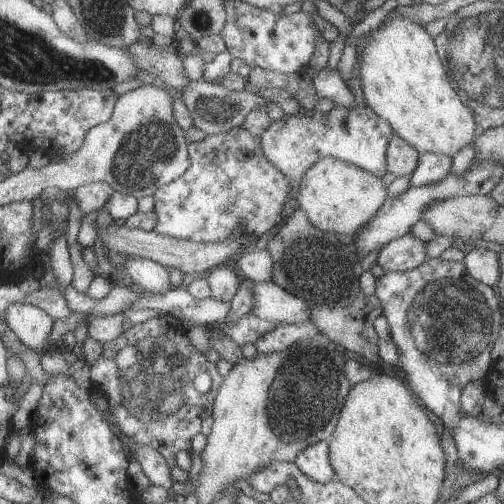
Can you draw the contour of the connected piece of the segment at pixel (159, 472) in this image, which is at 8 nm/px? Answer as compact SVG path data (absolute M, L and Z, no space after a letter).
M138 445L137 450L135 450L135 456L139 458L143 470L146 471L147 477L153 485L161 486L167 490L172 488L171 466L167 458L158 449L152 445Z

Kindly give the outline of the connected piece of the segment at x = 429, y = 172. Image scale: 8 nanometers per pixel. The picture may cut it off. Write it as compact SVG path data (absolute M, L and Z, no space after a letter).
M420 154L419 167L410 178L412 186L429 186L445 180L453 172L452 158L443 154Z

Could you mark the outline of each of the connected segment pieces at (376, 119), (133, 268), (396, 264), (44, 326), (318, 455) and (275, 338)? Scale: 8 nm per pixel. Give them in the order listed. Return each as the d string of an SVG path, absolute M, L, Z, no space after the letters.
M369 105L357 108L338 106L328 112L302 108L299 114L283 115L280 120L273 121L261 135L261 146L271 164L275 164L289 180L302 180L315 163L327 156L383 178L388 173L389 144L395 135L391 124Z
M129 255L122 268L131 276L133 287L141 288L148 295L165 296L173 286L169 280L170 268L155 260Z
M412 233L389 242L380 252L377 265L387 271L409 271L427 262L427 243Z
M31 303L10 304L6 322L27 347L44 352L52 346L51 334L57 320L39 306Z
M322 441L299 454L297 467L308 477L320 484L339 481L330 458L329 441Z
M307 320L307 322L299 325L277 323L275 330L265 334L263 338L259 338L254 346L258 350L258 354L275 354L275 352L283 352L289 346L299 344L307 338L311 340L319 333L319 328L313 320Z

